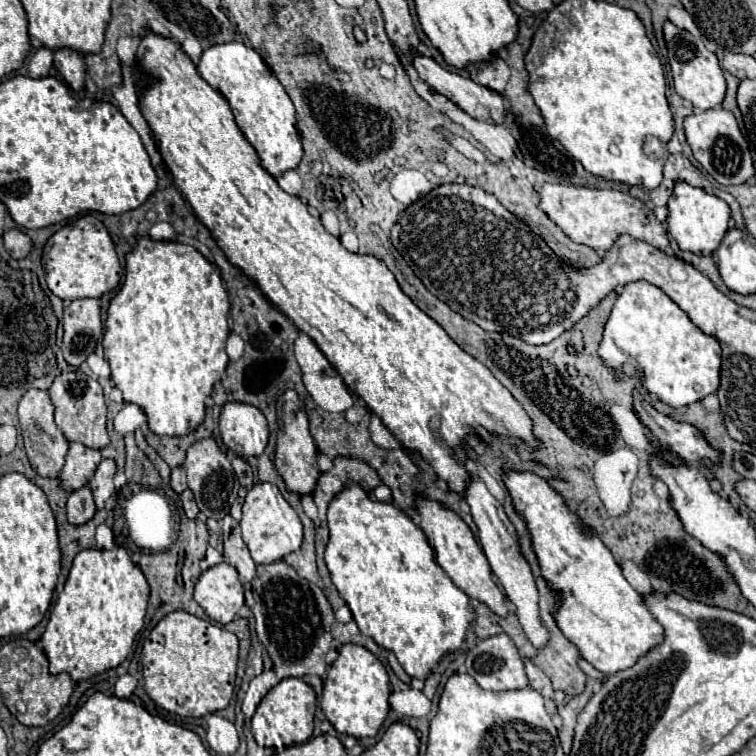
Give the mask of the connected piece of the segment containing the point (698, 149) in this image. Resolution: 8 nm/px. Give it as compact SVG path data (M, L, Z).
M723 107L707 109L703 113L693 113L685 119L685 137L695 155L695 159L705 167L705 171L721 185L741 185L755 177L755 167L751 159L749 145L737 125L731 111Z

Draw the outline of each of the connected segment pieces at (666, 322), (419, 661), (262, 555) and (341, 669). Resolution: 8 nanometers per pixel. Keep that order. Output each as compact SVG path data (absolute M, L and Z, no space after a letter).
M633 281L621 289L603 331L599 355L613 369L631 365L641 371L645 389L671 407L701 401L719 389L719 341L703 333L671 297L647 281Z
M347 483L345 489L333 497L327 521L331 535L325 549L325 563L333 585L349 605L361 633L373 637L379 647L391 649L409 677L425 679L443 653L455 651L463 645L465 633L475 619L469 609L469 597L439 567L425 533L413 523L413 519L391 503L371 499L359 483Z
M255 483L247 493L243 503L243 519L241 519L241 535L245 545L251 551L255 563L273 563L283 559L283 555L297 551L303 541L303 525L291 505L283 499L281 491L273 483Z
M345 643L339 647L339 657L329 665L323 683L321 709L339 733L353 735L355 739L375 737L389 711L389 693L391 687L383 663L363 645Z

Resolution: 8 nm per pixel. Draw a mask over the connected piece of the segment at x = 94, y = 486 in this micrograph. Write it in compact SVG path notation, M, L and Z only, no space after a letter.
M103 459L93 475L93 479L89 481L89 487L93 491L95 497L95 505L101 509L105 507L107 499L113 495L115 487L113 487L113 475L115 475L115 461L113 459Z

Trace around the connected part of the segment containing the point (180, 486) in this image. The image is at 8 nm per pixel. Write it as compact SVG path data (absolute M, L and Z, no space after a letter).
M175 467L171 471L171 487L177 493L183 493L187 489L187 473L185 473L183 467Z

